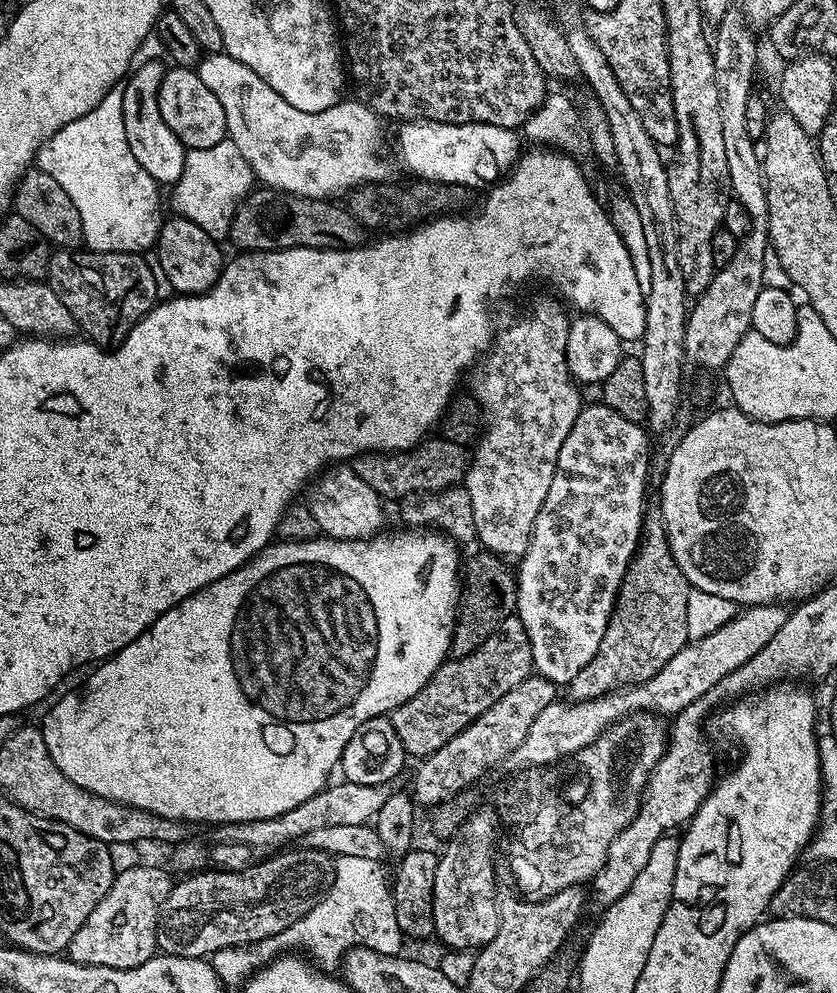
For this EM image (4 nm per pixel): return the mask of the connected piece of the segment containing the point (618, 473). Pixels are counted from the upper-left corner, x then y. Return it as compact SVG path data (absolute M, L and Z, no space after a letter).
M568 444L558 454L554 482L550 482L550 490L546 494L546 502L542 502L542 510L538 510L538 518L532 527L532 534L528 542L528 550L519 561L518 591L516 593L516 606L518 615L526 634L530 638L532 647L532 662L535 671L541 676L553 680L558 686L566 686L576 677L578 670L590 662L598 650L602 634L606 634L608 618L612 613L612 605L616 602L616 593L620 591L620 581L624 579L628 564L636 555L640 543L646 507L644 508L644 487L648 484L648 454L650 444Z

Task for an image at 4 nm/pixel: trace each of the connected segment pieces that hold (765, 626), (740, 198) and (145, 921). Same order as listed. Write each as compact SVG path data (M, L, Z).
M757 604L747 607L730 622L722 625L714 634L701 640L693 640L685 644L674 658L650 678L645 684L637 684L627 690L621 691L620 708L616 713L621 717L631 710L653 710L660 714L672 712L679 714L684 708L699 700L712 687L717 686L728 674L742 667L748 659L756 654L778 630L782 629L786 612L783 607L775 604Z
M728 9L722 16L718 32L713 41L713 56L715 58L715 89L718 90L718 98L714 106L716 109L716 122L720 130L720 137L723 140L725 167L730 172L730 180L734 188L734 196L729 206L726 206L724 214L725 225L734 230L738 226L752 224L752 212L744 208L744 200L752 204L752 200L768 200L765 187L754 180L742 182L742 172L754 164L754 158L749 153L750 132L748 123L748 102L752 98L749 92L754 84L757 46L755 35L746 29L741 9Z
M141 864L113 877L110 890L79 928L66 949L69 959L82 964L114 969L132 969L148 961L157 951L156 924L160 908L174 887L164 868Z

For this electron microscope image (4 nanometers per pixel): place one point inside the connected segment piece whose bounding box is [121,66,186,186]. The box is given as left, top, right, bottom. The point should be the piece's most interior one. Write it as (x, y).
(159, 151)

